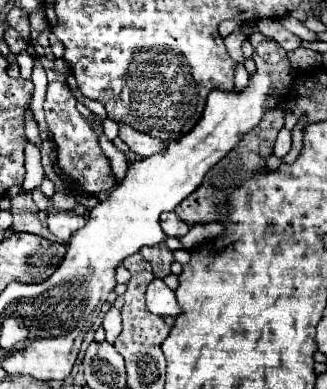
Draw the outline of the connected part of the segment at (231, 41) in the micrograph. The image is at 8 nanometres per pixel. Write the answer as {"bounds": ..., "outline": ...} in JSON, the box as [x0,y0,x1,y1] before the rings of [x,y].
{"bounds":[224,29,246,63],"outline":[[[236,29],[236,31],[232,31],[226,39],[224,39],[224,43],[226,43],[226,49],[228,49],[228,53],[230,53],[230,57],[238,63],[238,61],[244,61],[244,57],[242,57],[242,49],[240,49],[240,45],[242,45],[242,41],[246,39],[246,35],[240,31],[240,29]]]}

